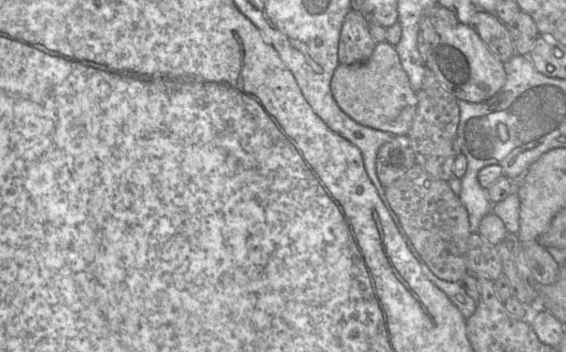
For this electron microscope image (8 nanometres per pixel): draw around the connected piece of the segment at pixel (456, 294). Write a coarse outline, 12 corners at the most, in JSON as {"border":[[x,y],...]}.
{"border":[[406,241],[425,276],[445,293],[467,320],[478,301],[469,296],[459,282],[435,276]]}

